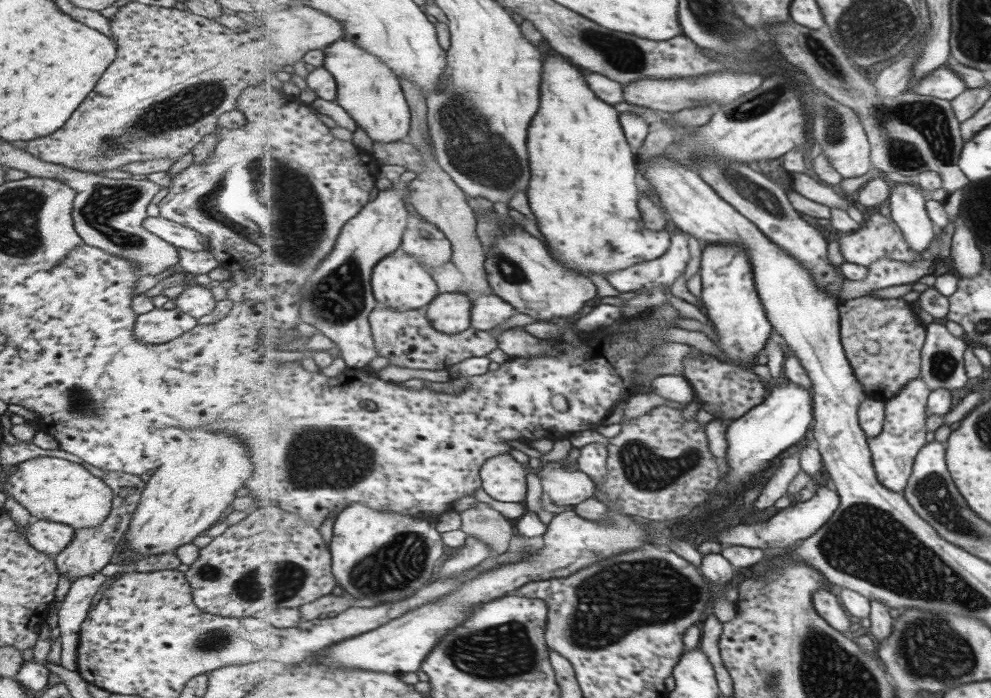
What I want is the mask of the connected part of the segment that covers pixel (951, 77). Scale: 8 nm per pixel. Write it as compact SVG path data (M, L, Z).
M947 67L928 72L925 78L911 87L911 92L951 101L965 89L964 80L959 78L955 71Z

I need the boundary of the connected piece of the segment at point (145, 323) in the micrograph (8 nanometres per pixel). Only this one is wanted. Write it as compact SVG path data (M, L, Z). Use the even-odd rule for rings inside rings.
M154 308L136 316L133 336L143 344L163 344L191 330L196 324L195 318L177 309Z

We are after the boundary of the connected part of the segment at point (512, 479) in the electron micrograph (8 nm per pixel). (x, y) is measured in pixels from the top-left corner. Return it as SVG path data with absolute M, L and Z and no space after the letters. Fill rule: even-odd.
M511 453L486 460L482 466L482 488L501 502L530 501L528 476L531 469L521 464Z

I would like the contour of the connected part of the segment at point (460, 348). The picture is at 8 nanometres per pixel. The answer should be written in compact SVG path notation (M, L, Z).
M379 305L371 312L370 323L380 356L388 358L391 365L403 368L448 370L463 360L474 356L487 356L489 352L499 348L497 336L473 326L460 333L438 331L427 318L425 308L399 312L389 306Z

